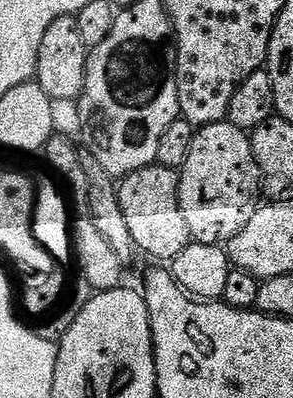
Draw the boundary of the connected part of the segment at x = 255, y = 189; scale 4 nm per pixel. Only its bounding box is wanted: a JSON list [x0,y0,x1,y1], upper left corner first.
[177,122,263,246]

